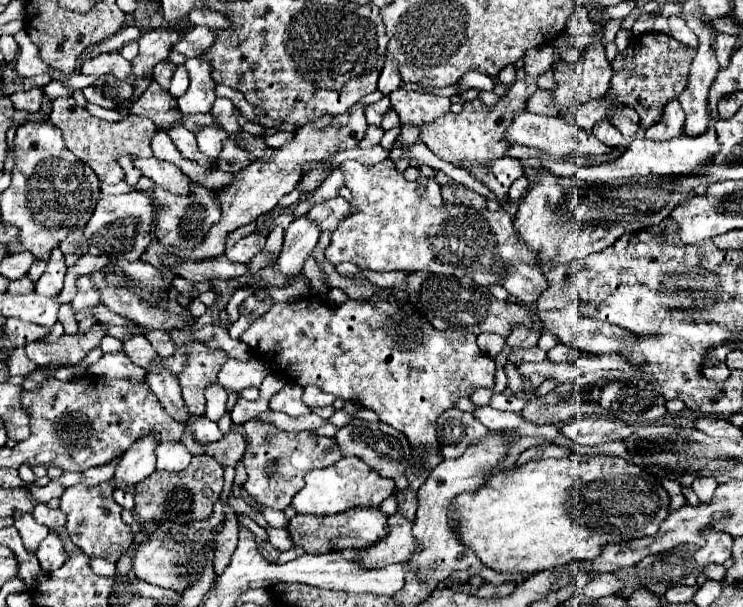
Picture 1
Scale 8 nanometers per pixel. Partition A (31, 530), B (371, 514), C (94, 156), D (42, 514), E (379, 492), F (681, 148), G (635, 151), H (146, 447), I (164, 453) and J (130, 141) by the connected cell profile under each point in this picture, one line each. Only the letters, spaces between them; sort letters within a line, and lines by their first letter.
A
B
C J
D
E
F G
H
I

